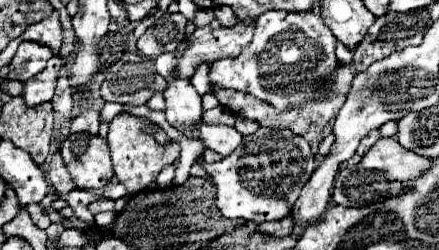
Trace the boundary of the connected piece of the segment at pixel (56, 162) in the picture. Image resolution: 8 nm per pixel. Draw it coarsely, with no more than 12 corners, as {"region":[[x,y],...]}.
{"region":[[53,154],[47,178],[57,196],[75,188],[61,154]]}

